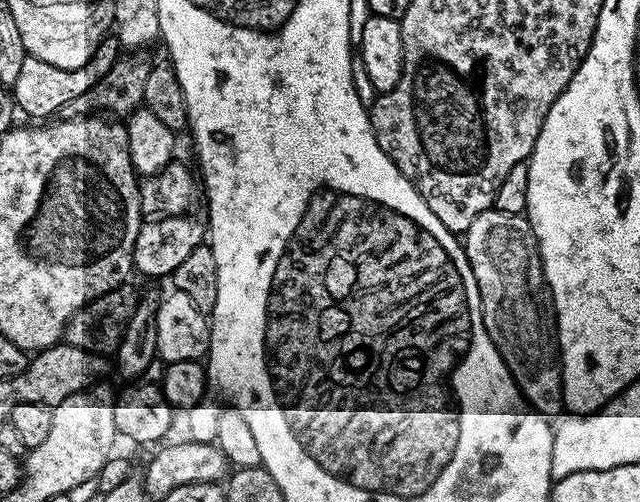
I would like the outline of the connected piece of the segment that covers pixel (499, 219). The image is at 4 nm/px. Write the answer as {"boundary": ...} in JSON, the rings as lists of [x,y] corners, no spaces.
{"boundary":[[[492,207],[473,219],[465,234],[465,248],[473,279],[477,279],[481,315],[489,339],[493,339],[528,405],[548,419],[558,418],[565,409],[563,363],[555,327],[555,305],[547,289],[533,227],[522,213],[506,213]]]}

